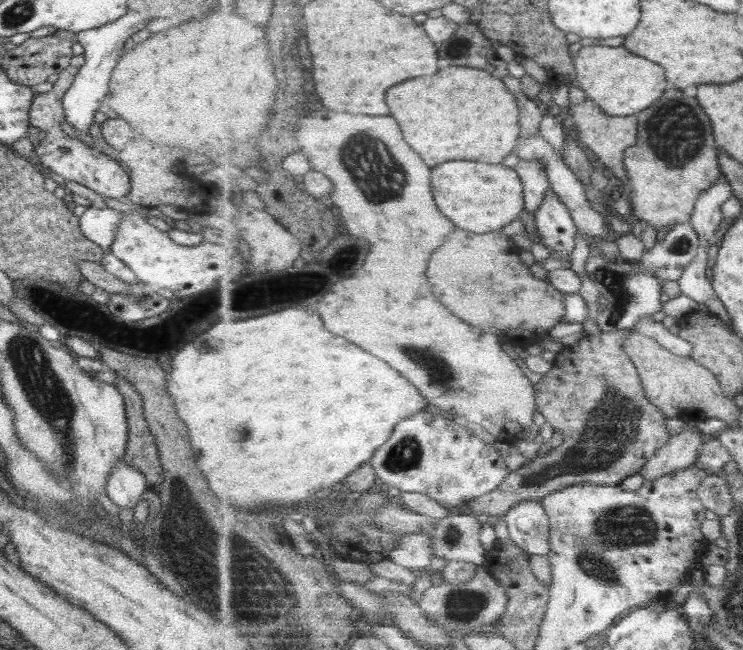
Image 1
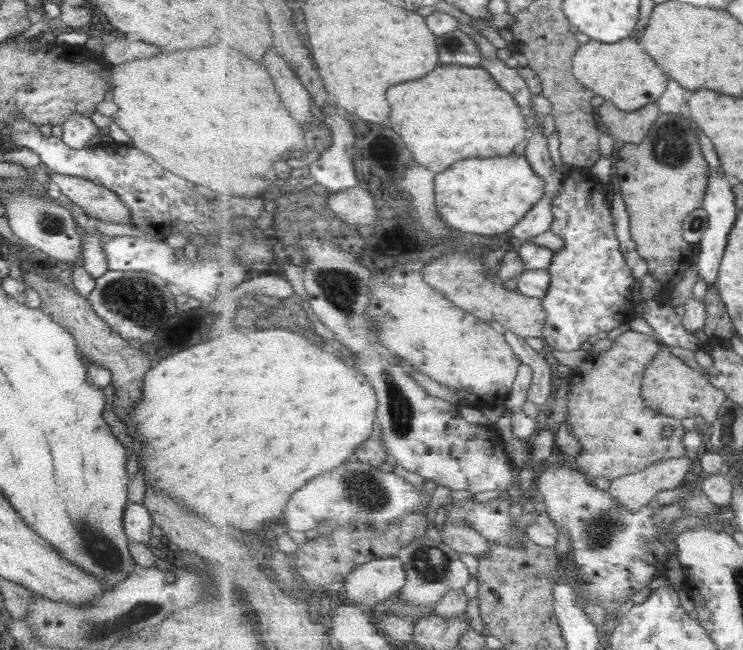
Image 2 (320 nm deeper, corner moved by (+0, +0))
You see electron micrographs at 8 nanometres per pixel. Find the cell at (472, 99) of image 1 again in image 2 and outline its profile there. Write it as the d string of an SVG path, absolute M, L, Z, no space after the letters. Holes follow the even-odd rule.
M439 64L435 72L431 72L431 76L425 76L423 80L411 80L391 86L387 92L387 100L391 100L393 106L393 128L401 134L409 150L415 154L415 160L423 164L423 168L431 168L433 172L445 172L455 162L465 158L509 156L531 135L518 101L482 67Z

